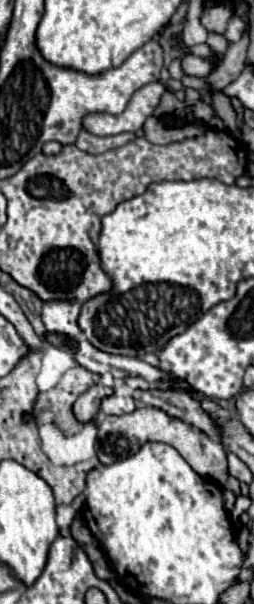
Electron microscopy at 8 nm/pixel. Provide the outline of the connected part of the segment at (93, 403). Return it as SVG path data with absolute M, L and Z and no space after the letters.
M91 386L87 392L83 392L77 402L73 404L73 414L79 422L87 424L87 422L93 422L95 416L99 414L101 410L101 400L105 396L113 394L113 388L105 388L105 386Z

